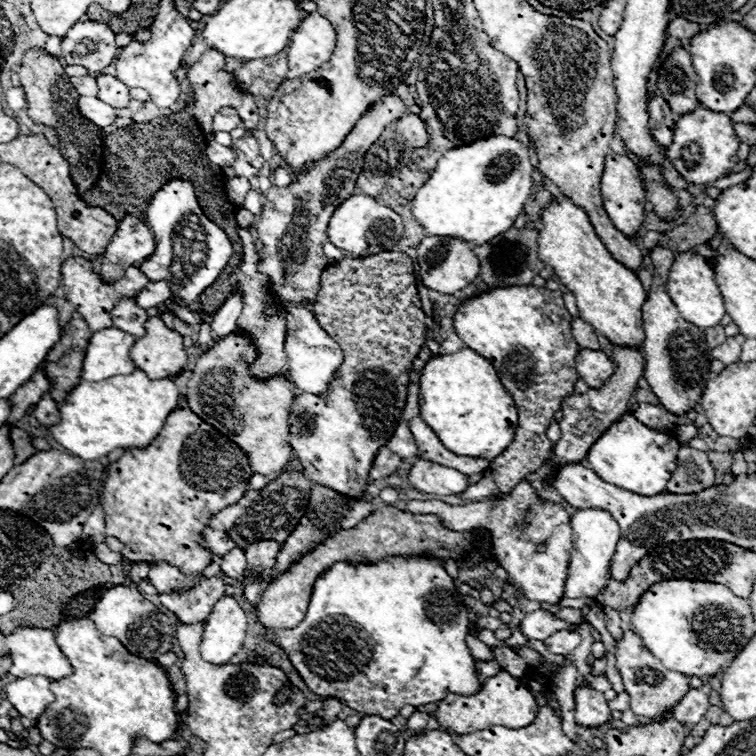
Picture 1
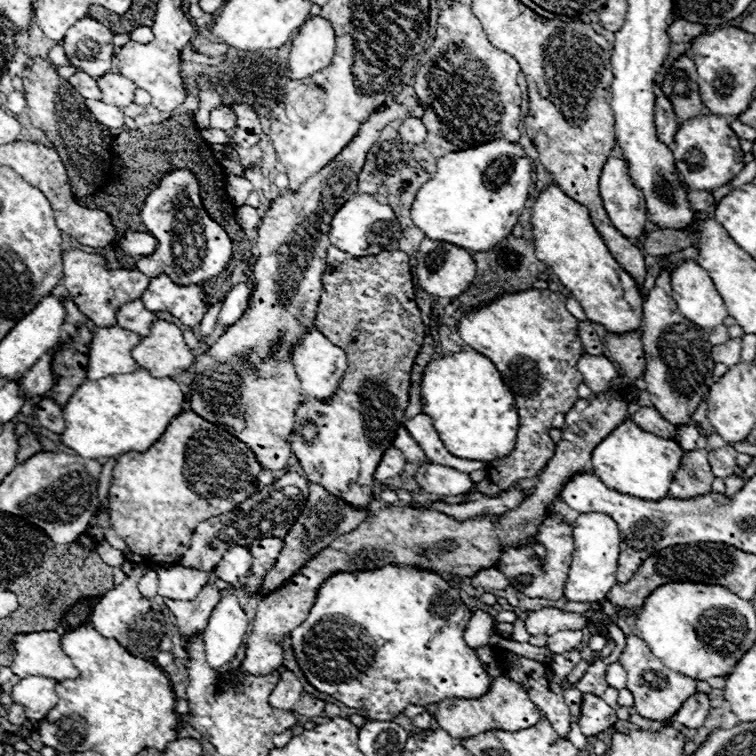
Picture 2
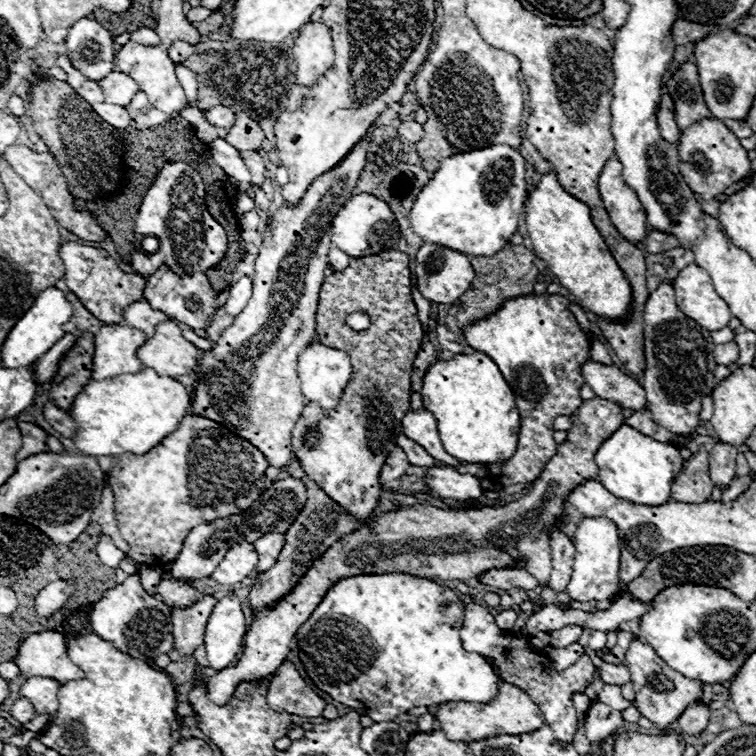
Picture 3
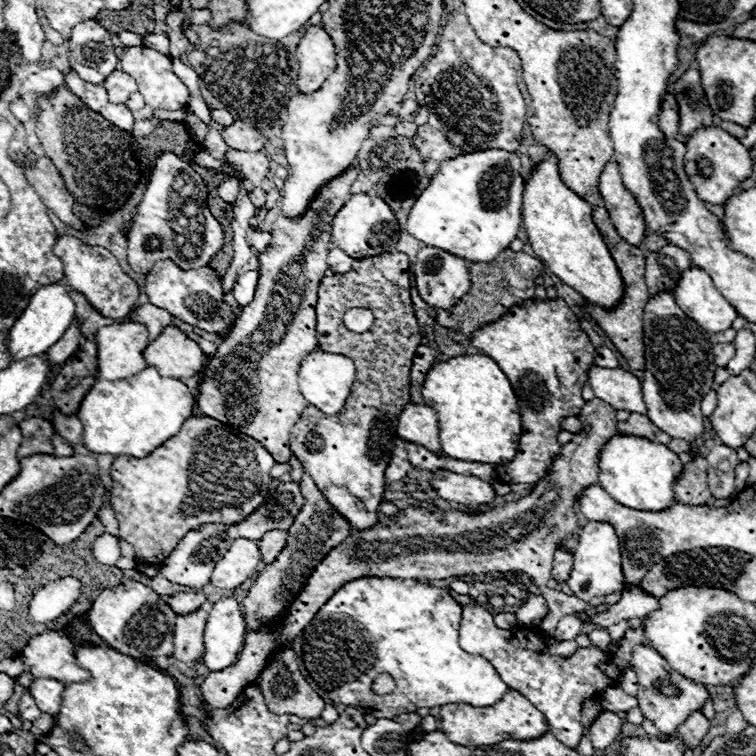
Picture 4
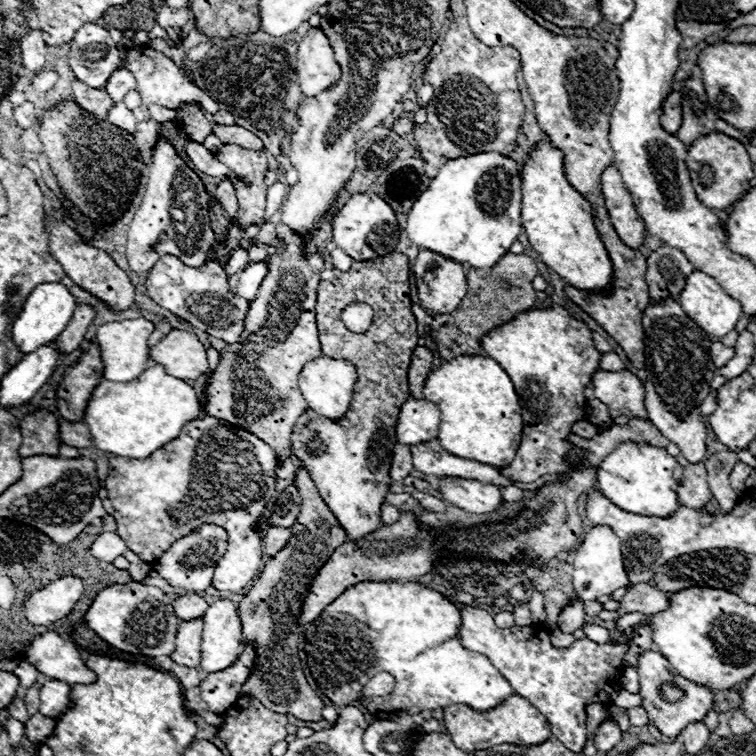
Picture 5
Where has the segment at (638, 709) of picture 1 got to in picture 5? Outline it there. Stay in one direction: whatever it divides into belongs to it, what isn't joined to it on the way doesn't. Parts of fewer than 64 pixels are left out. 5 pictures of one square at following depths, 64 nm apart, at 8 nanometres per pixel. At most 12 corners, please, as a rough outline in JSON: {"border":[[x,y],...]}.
{"border":[[660,652],[638,662],[642,706],[668,738],[714,708],[710,688],[670,670]]}

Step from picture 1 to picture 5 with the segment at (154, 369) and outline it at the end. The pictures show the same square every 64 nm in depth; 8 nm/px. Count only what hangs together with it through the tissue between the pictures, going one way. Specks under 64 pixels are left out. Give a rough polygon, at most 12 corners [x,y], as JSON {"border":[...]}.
{"border":[[170,330],[150,358],[170,376],[208,374],[206,348],[194,332]]}

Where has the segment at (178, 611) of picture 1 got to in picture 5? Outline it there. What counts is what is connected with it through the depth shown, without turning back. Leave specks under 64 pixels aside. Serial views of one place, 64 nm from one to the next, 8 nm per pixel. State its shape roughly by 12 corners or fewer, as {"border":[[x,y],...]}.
{"border":[[202,618],[180,622],[176,664],[200,666]]}

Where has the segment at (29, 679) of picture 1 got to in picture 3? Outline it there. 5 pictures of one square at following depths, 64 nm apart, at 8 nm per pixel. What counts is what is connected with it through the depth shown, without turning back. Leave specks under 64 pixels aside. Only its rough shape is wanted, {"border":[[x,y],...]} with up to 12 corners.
{"border":[[32,676],[22,684],[38,714],[58,710],[60,682]]}

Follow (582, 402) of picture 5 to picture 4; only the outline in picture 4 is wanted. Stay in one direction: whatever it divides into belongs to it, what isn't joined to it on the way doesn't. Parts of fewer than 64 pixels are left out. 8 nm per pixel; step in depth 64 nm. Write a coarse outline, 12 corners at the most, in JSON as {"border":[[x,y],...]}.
{"border":[[564,300],[472,336],[508,376],[522,436],[504,484],[534,484],[578,416],[596,348]]}

